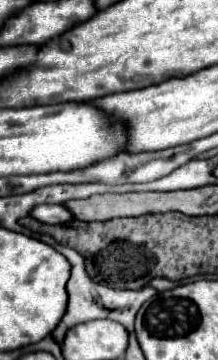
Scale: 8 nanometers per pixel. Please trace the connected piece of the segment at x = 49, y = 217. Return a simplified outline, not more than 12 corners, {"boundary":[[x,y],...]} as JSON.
{"boundary":[[38,205],[32,217],[50,225],[72,221],[64,205]]}

